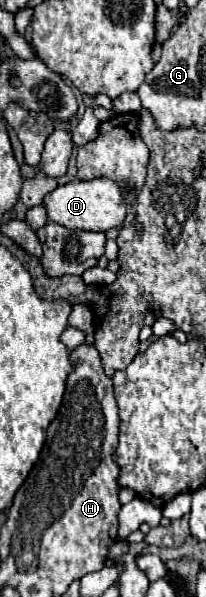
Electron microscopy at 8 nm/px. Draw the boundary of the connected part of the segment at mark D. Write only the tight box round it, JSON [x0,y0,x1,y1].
[45,178,127,232]

